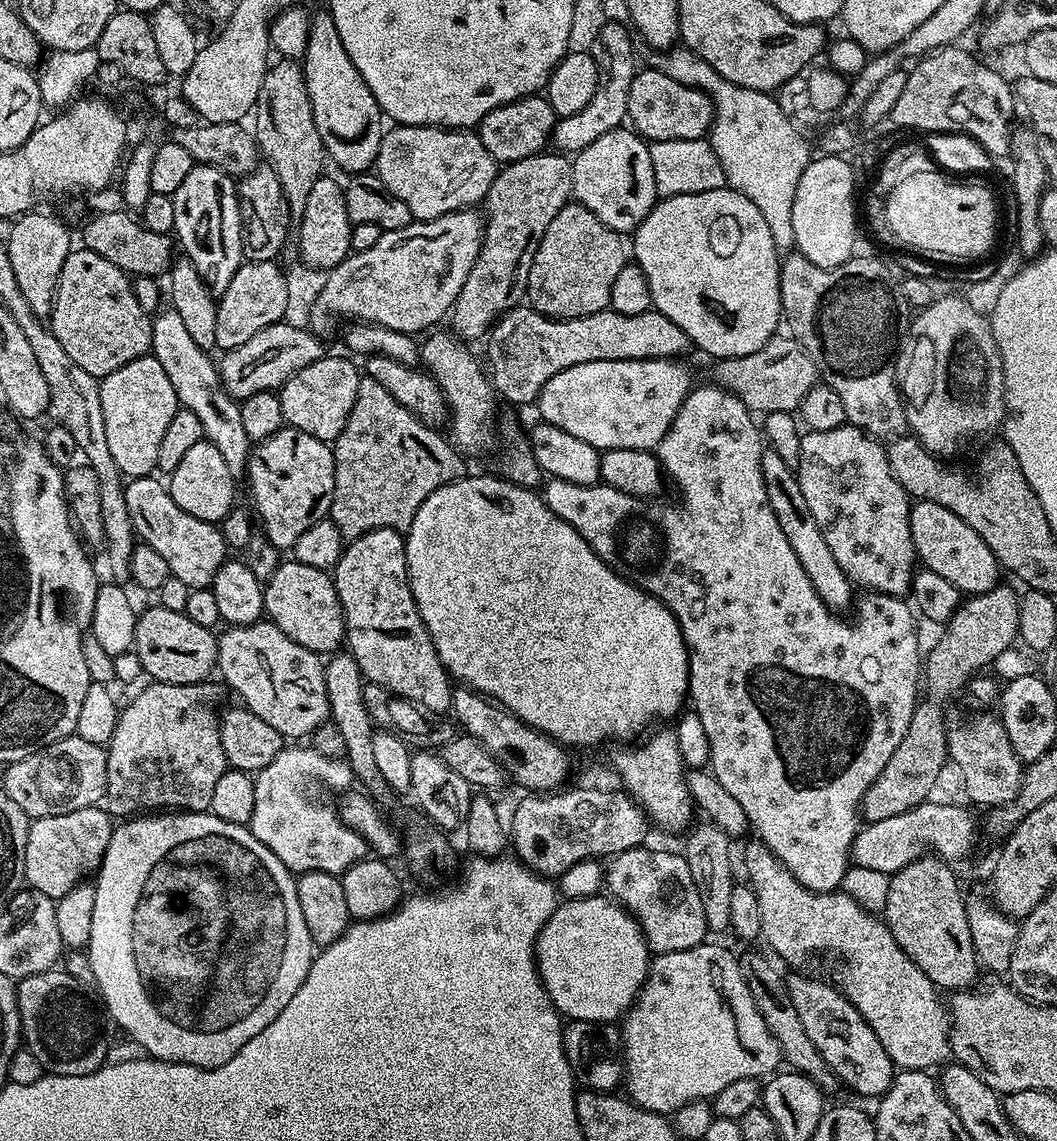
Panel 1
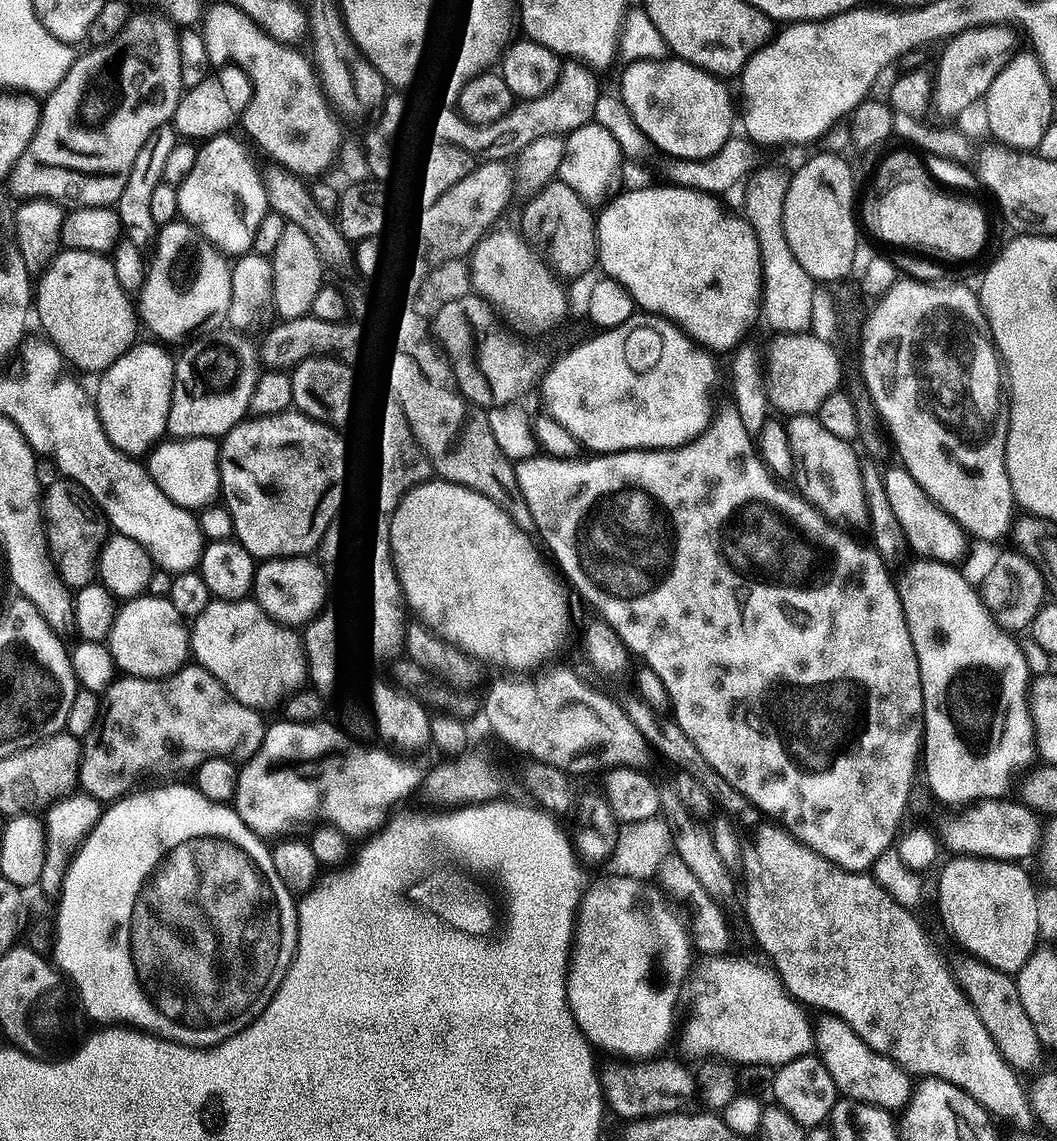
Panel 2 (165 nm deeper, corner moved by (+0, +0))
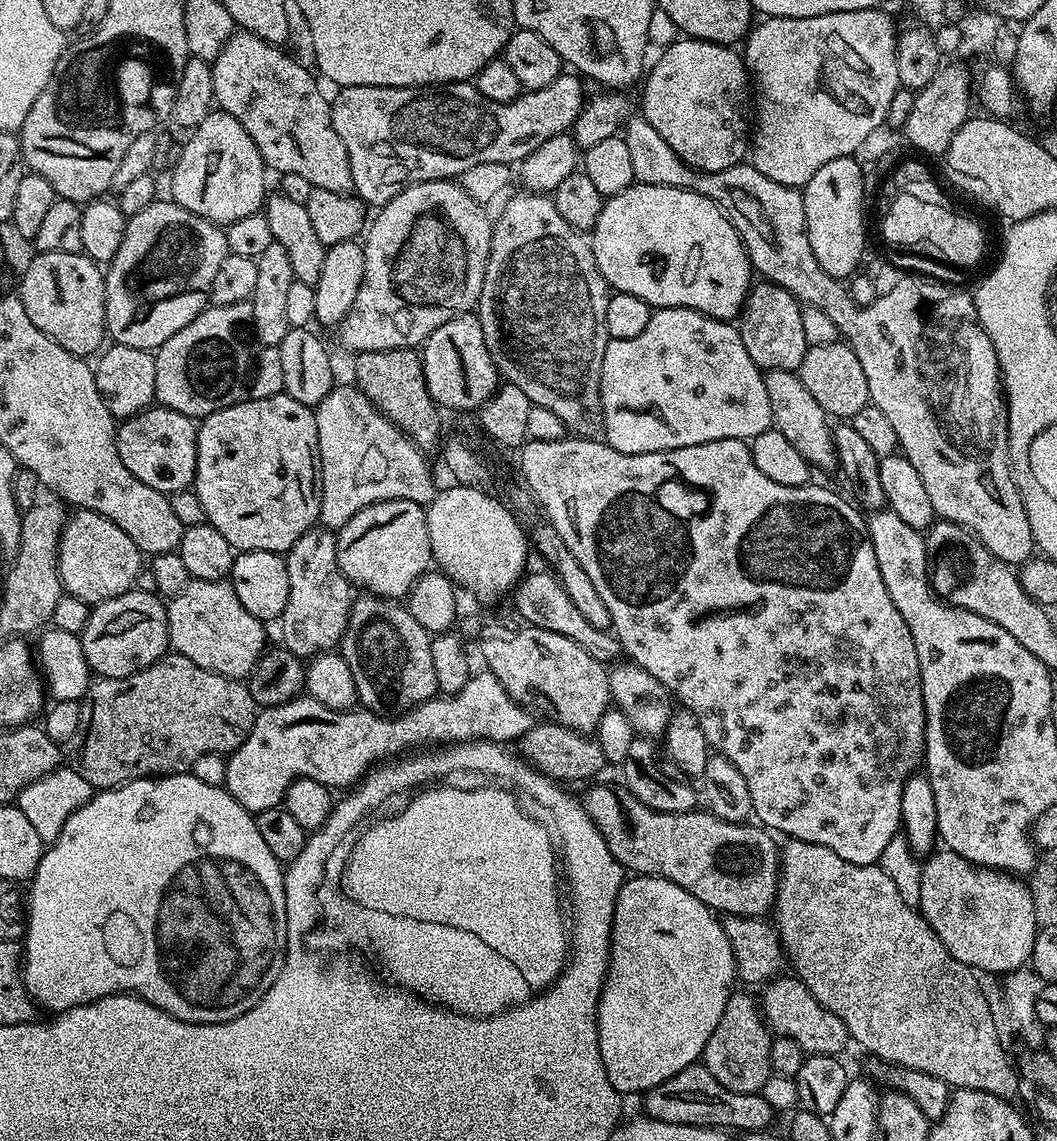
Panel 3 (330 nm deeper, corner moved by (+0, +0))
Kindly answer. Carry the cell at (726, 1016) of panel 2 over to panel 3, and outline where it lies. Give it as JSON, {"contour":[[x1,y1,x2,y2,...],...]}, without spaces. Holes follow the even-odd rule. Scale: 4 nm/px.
{"contour":[[788,974,781,975,771,981,763,992,764,997,761,995,758,1003,762,1009,764,1023,776,1036,788,1036,789,1039,798,1042,805,1054,839,1057,840,1051,850,1044,850,1037,842,1018,824,1009,818,998,814,998,814,994,806,990,799,978,793,978]]}

